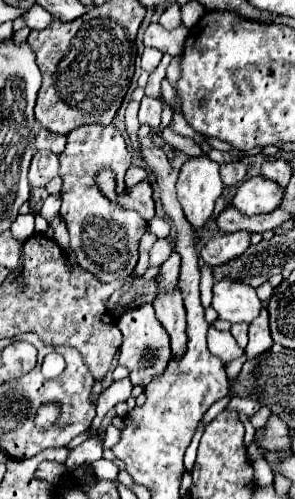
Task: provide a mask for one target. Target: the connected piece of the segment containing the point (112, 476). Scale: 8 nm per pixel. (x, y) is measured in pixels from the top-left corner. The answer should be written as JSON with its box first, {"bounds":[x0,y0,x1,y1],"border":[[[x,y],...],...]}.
{"bounds":[92,458,120,480],"border":[[[104,458],[95,461],[92,467],[99,479],[115,480],[120,472],[120,469],[113,462]]]}

